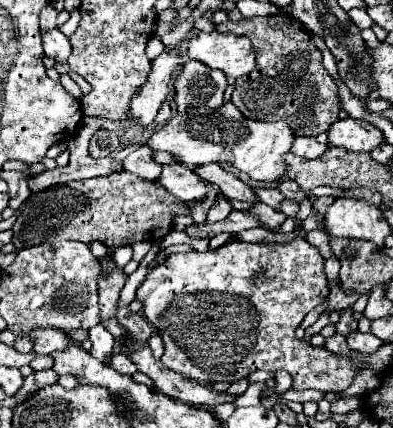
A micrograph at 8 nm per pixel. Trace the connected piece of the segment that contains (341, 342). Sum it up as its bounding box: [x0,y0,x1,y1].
[326,334,352,358]

